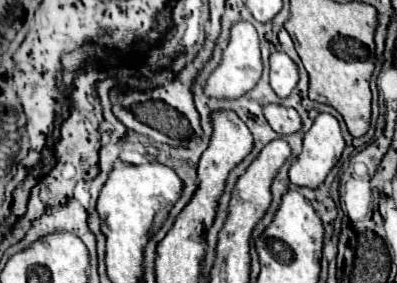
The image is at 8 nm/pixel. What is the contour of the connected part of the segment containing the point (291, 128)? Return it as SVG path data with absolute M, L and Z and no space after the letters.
M268 105L264 109L264 117L268 119L270 127L278 135L292 135L292 133L296 133L296 131L302 129L302 119L300 119L298 111L296 109L290 109L290 107Z

